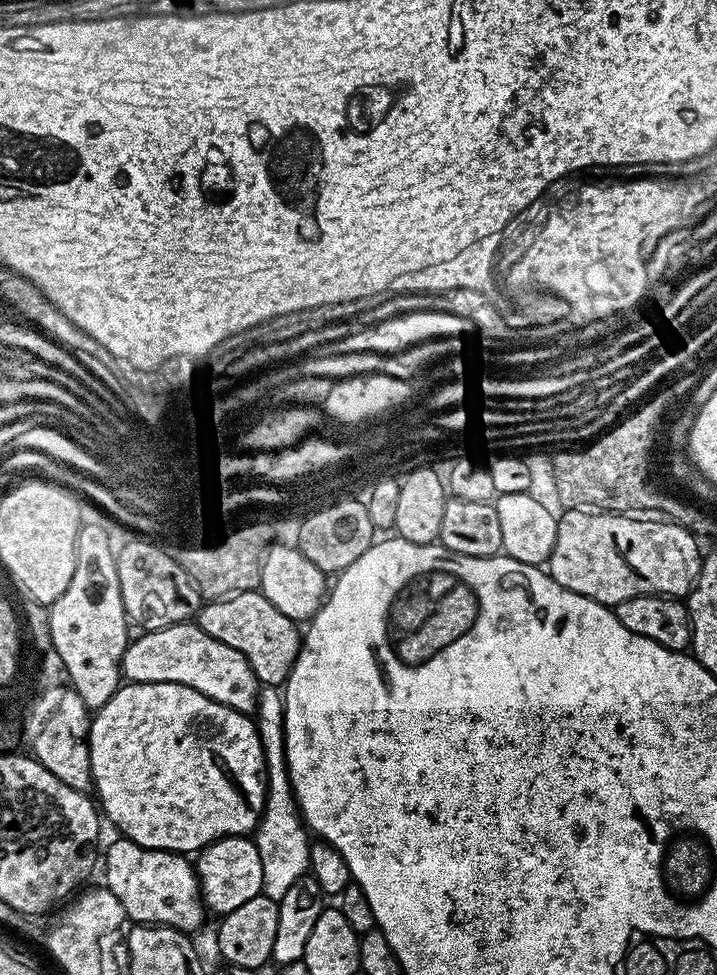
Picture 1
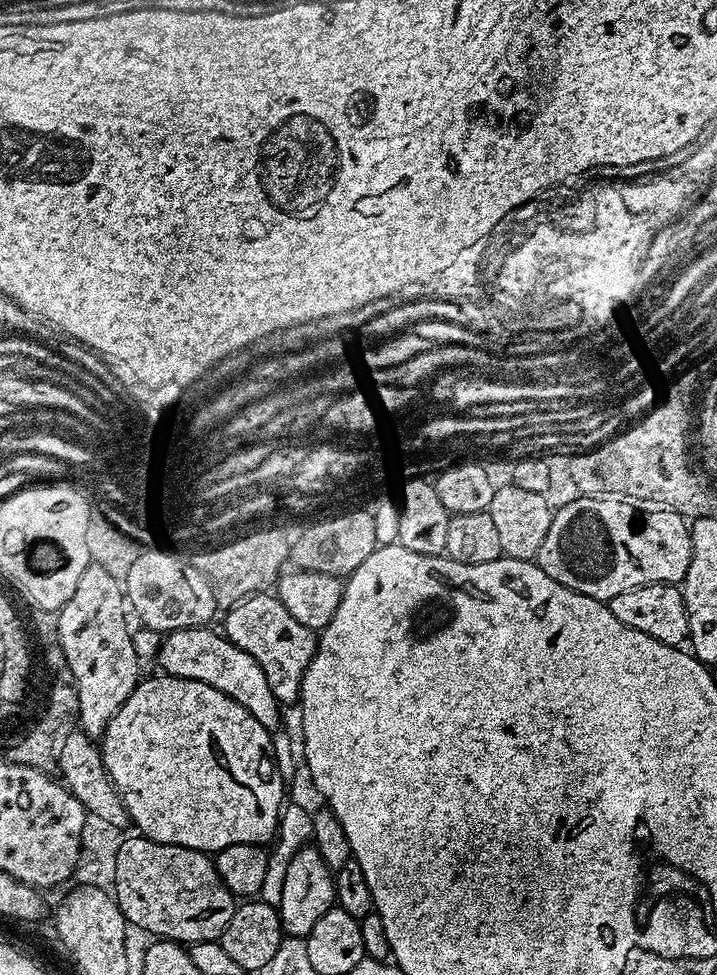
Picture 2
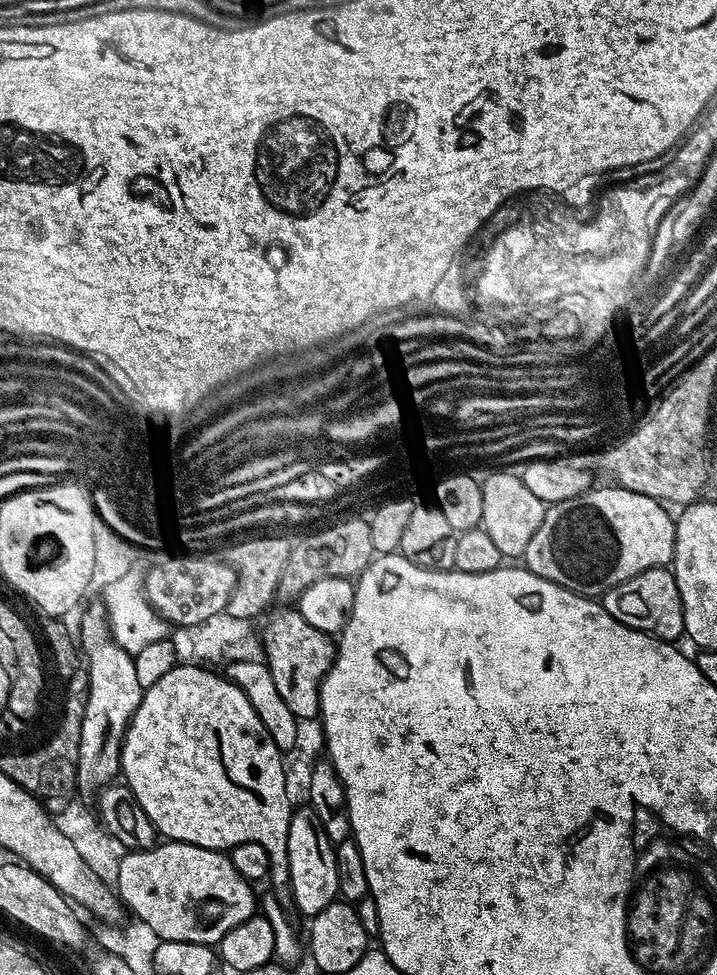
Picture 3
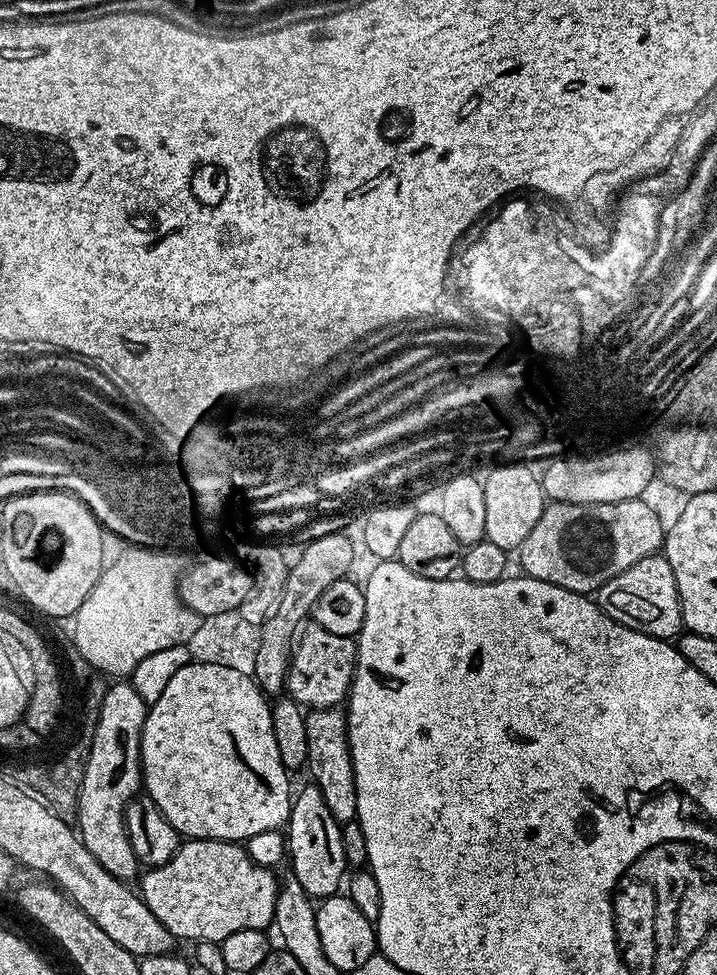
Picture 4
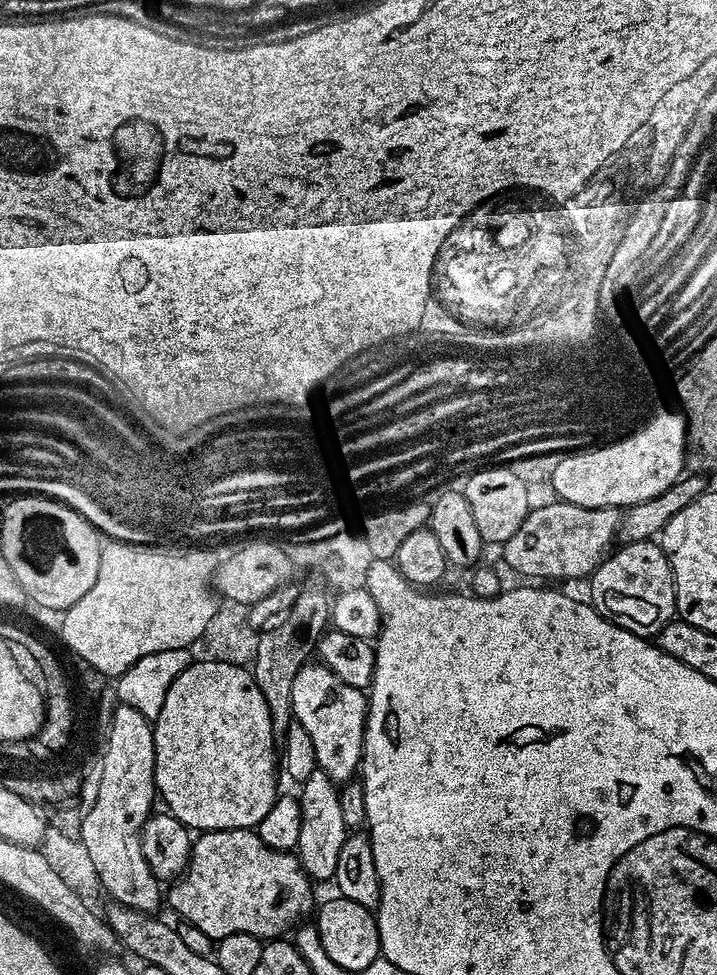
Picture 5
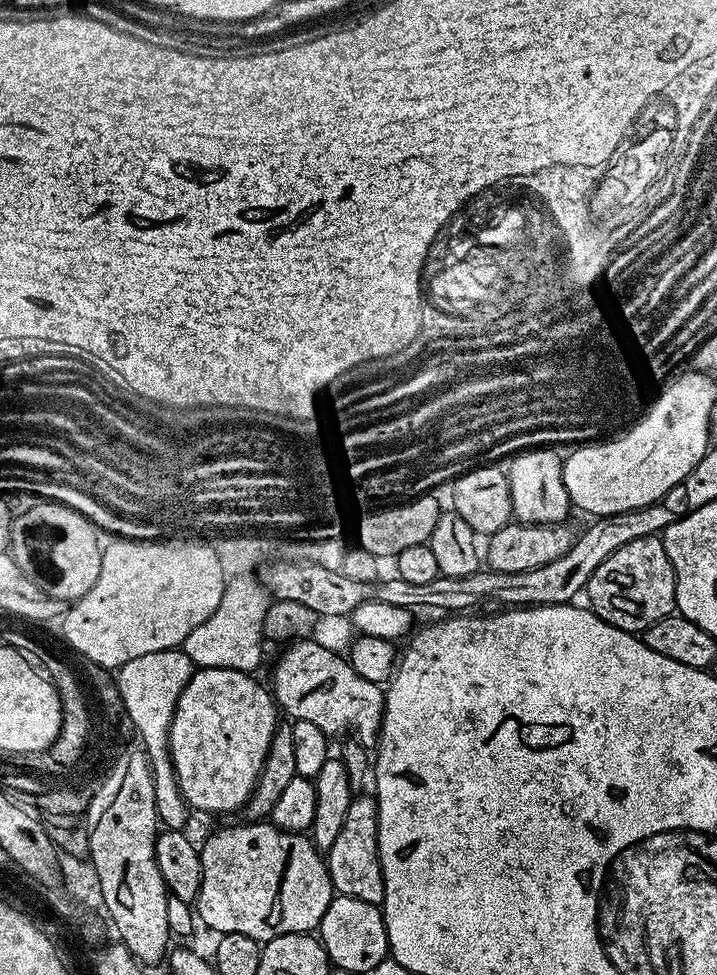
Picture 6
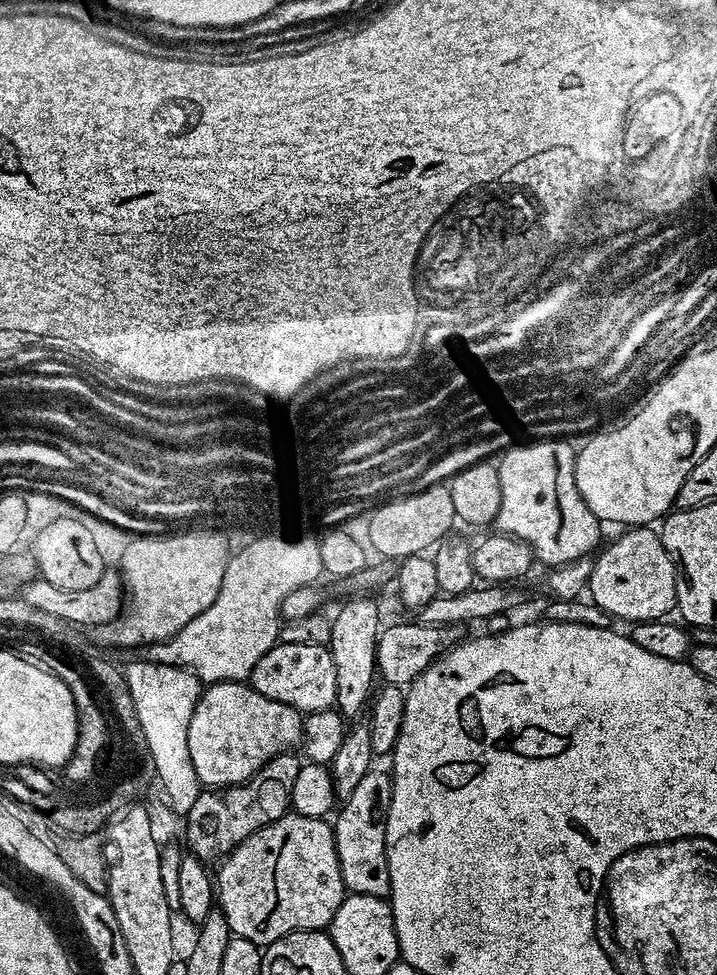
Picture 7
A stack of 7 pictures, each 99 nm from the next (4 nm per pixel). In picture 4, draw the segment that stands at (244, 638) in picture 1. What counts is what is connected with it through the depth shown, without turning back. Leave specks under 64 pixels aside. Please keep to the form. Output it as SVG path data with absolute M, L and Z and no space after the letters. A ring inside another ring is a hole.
M315 626L308 627L299 633L292 650L292 661L288 667L287 695L308 710L343 705L348 689L352 686L352 676L356 673L355 639L342 634L330 634L330 630Z

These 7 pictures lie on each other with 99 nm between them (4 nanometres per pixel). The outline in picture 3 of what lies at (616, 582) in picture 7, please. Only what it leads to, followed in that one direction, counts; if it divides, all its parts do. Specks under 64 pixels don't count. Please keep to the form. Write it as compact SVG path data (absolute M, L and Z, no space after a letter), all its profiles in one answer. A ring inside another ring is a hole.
M667 567L648 568L642 574L614 586L602 597L604 609L626 626L649 632L660 640L676 642L684 636L684 611L678 594L678 582Z

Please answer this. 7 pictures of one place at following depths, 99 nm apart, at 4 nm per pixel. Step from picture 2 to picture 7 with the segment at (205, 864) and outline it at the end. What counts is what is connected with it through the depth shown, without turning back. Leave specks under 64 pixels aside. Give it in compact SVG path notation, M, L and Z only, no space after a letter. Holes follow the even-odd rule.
M293 811L250 834L219 868L220 873L217 871L214 876L218 911L226 918L234 936L250 938L250 942L261 946L270 945L291 932L327 929L346 895L333 825L327 819L300 816Z

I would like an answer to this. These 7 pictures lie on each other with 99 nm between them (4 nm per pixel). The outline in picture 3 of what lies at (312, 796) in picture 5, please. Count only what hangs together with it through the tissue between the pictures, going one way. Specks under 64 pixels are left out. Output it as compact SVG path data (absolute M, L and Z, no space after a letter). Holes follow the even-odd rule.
M310 806L303 807L297 807L292 813L286 850L290 858L292 904L305 918L311 918L326 910L326 906L333 904L339 897L340 891L336 849L330 842L330 838L326 838L326 830L322 830L322 822L318 814L314 814Z

